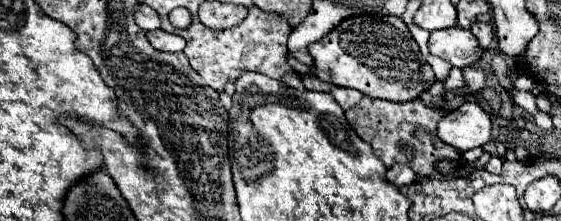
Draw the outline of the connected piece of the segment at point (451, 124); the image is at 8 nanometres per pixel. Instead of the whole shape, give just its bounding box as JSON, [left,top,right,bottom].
[437,101,493,151]

